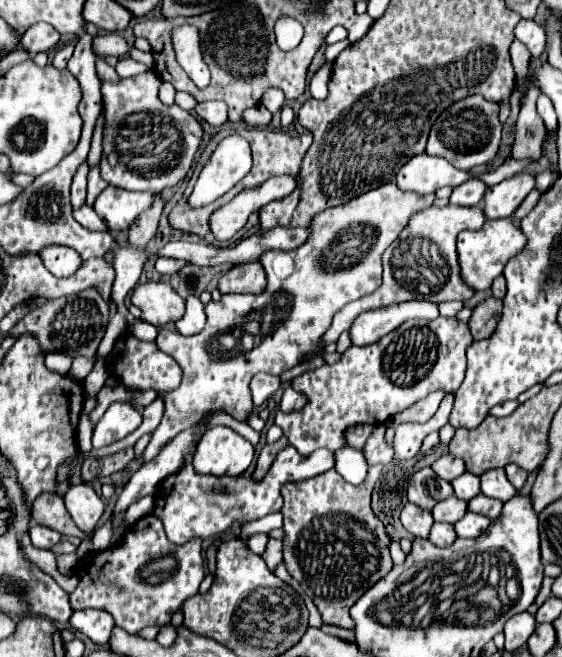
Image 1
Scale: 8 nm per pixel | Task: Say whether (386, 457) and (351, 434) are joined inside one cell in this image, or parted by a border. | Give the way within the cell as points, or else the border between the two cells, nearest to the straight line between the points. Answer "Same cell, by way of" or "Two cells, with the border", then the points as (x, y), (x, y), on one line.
Two cells, with the border (361, 450), (365, 447), (368, 437), (370, 437), (370, 435), (372, 434), (373, 426)

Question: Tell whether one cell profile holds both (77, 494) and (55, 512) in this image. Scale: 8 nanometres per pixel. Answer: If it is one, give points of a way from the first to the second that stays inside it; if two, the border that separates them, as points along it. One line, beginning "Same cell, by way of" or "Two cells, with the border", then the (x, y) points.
Two cells, with the border (63, 496), (68, 513), (72, 516), (73, 522), (76, 524), (76, 527), (78, 527), (78, 529), (80, 529), (81, 532), (85, 533), (85, 537)

